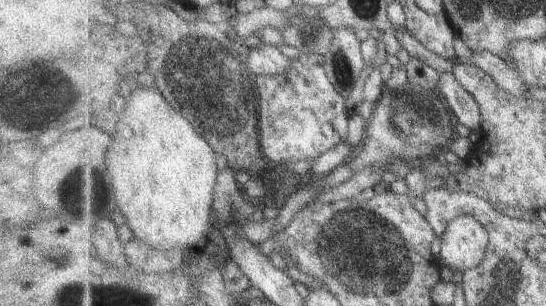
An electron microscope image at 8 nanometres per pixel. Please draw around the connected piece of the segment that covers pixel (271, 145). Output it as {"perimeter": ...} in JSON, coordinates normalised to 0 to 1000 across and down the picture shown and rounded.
{"perimeter":[[[549,173],[518,242],[467,258],[476,314],[478,493],[502,533],[575,526],[634,454],[636,324],[608,278],[595,199],[595,180],[584,173]]]}

